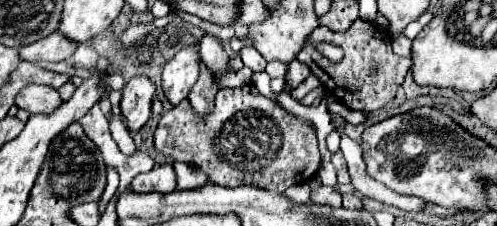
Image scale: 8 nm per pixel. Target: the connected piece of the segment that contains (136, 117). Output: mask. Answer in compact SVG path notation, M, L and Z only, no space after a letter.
M144 75L132 77L126 83L126 87L122 89L120 109L122 109L126 127L130 129L130 133L136 133L138 129L142 129L146 125L146 121L150 117L154 95L156 95L156 85Z

